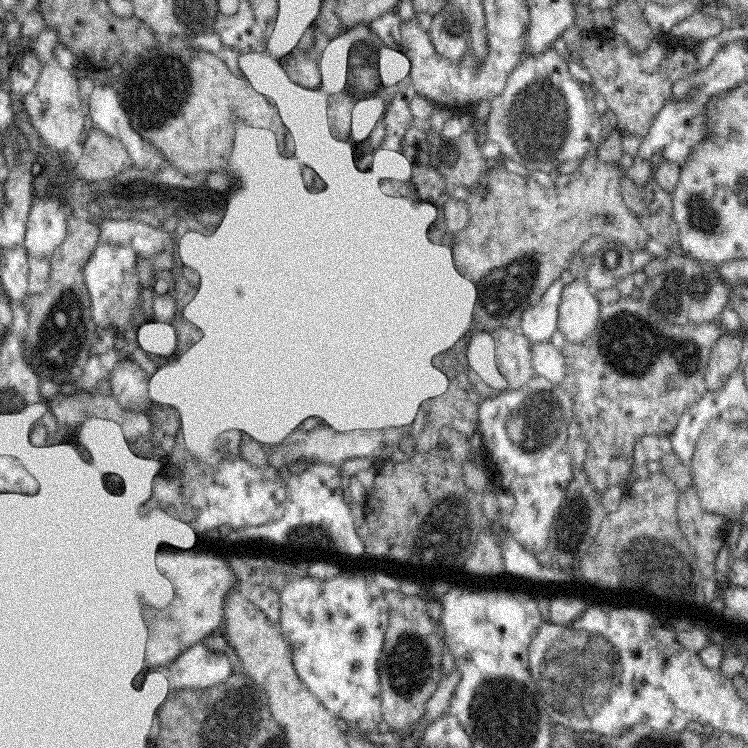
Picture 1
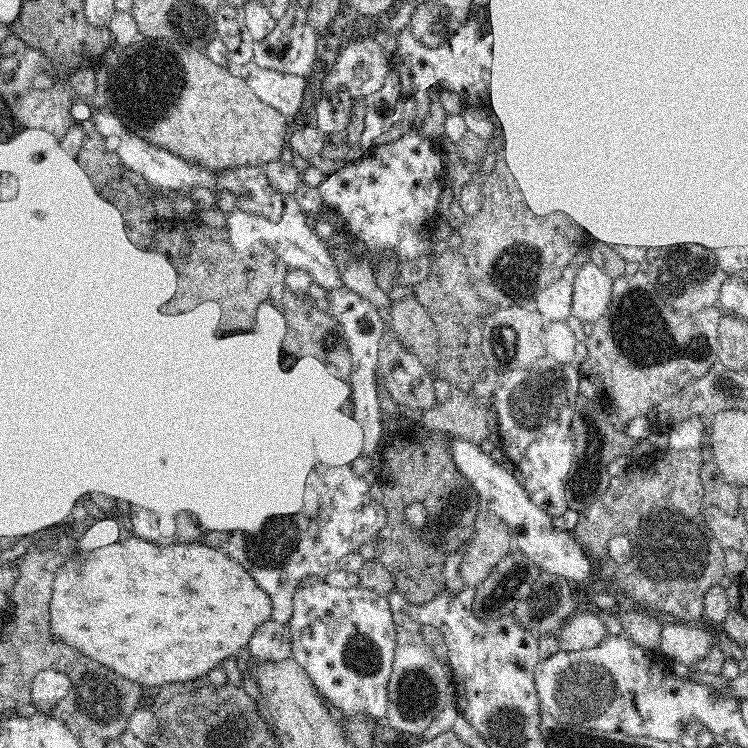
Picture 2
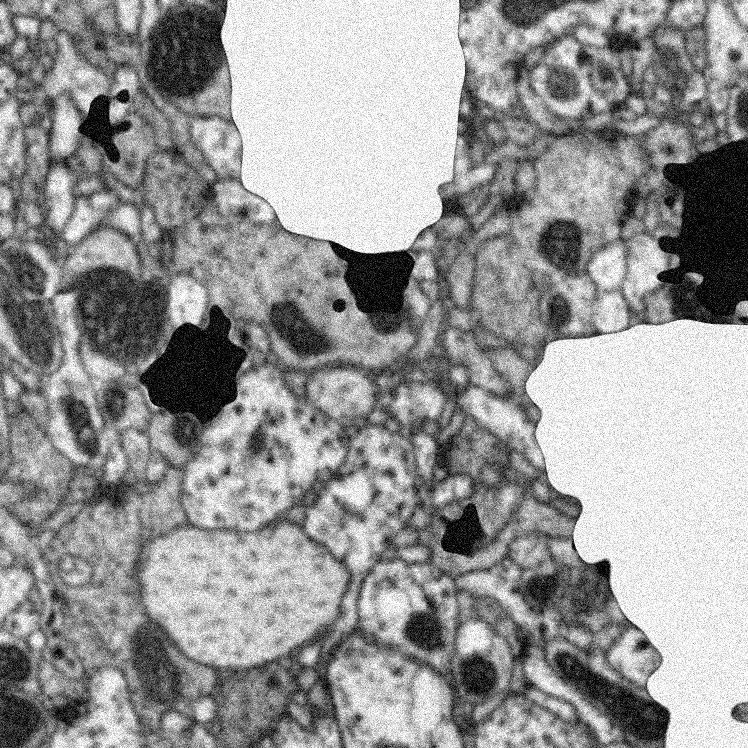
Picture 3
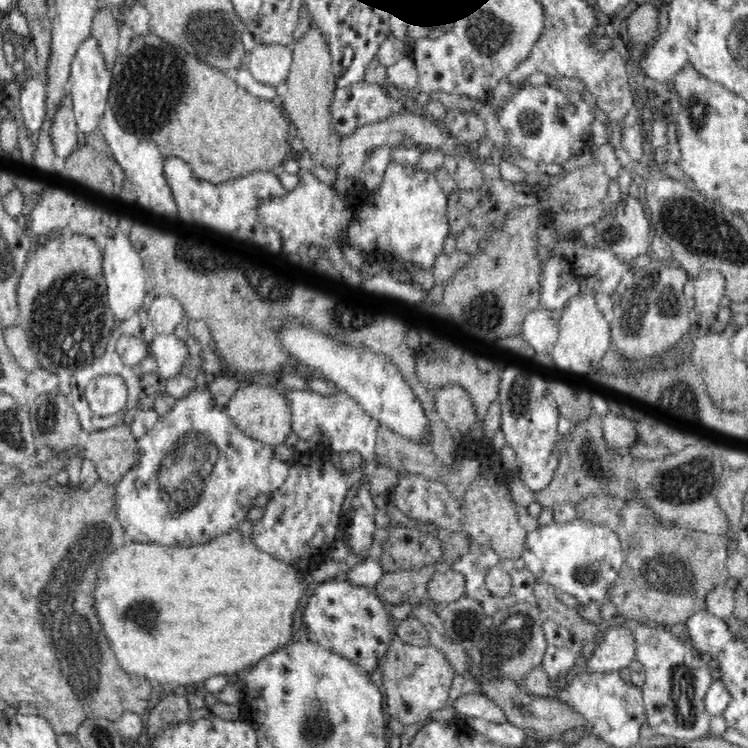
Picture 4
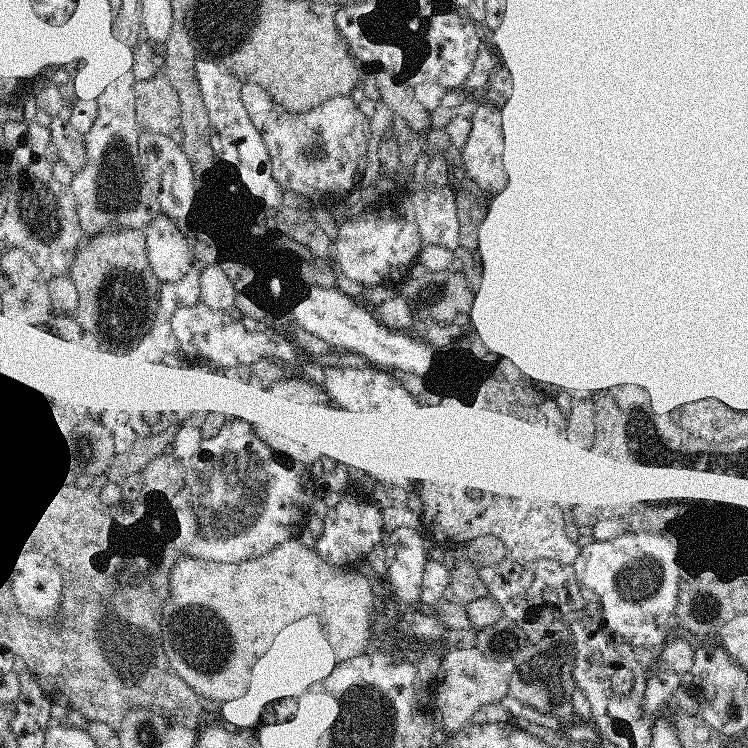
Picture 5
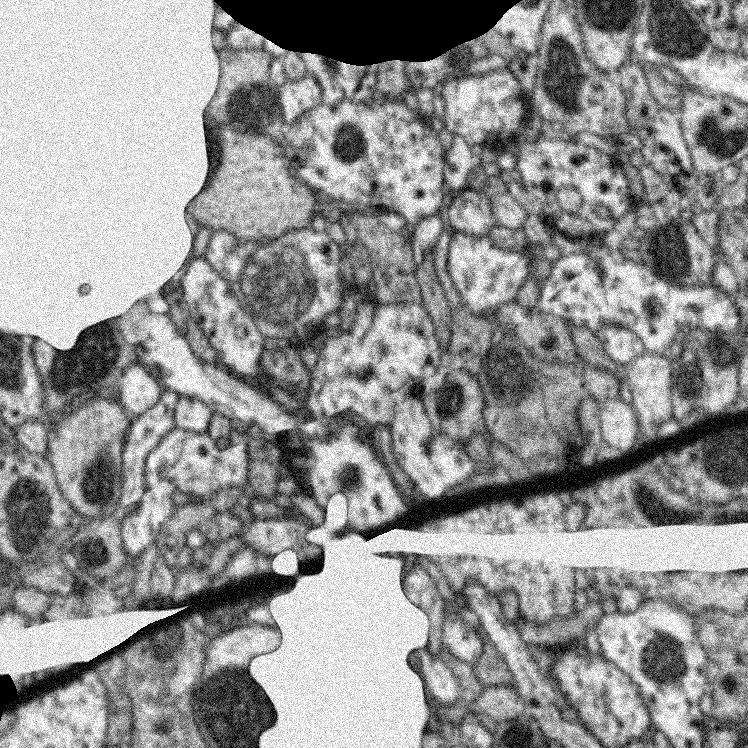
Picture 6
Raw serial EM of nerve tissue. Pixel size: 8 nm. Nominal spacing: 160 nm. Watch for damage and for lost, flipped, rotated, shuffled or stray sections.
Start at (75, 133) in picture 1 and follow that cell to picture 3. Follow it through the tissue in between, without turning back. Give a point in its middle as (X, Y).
(71, 73)

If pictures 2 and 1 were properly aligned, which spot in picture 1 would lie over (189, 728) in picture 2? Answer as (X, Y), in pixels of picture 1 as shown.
(181, 721)

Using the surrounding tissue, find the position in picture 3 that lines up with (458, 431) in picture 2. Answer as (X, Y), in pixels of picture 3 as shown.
(512, 404)

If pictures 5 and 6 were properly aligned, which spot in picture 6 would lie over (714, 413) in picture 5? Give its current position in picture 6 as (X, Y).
(713, 468)

